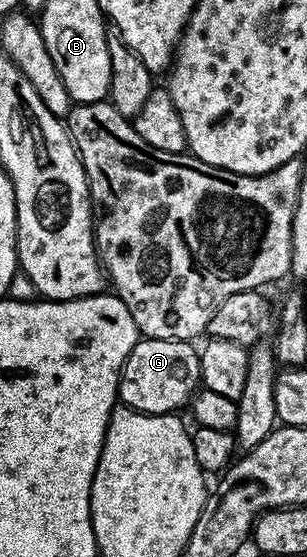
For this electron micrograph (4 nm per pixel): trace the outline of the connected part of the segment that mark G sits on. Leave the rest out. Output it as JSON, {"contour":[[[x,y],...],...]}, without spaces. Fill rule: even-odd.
{"contour":[[[141,337],[120,371],[118,398],[143,414],[176,414],[187,407],[201,389],[200,350],[192,342]]]}

